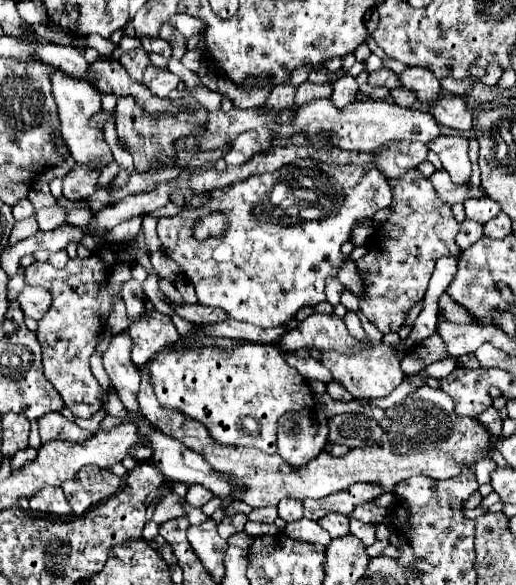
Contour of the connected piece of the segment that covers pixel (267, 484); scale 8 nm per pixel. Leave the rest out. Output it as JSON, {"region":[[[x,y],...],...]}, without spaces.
{"region":[[[147,365],[139,367],[139,375],[141,387],[137,393],[137,403],[141,419],[149,421],[161,433],[181,441],[185,447],[205,455],[205,459],[209,459],[209,463],[213,463],[217,471],[237,475],[237,479],[241,479],[241,483],[245,483],[247,487],[243,501],[251,507],[277,505],[285,497],[297,501],[323,499],[331,493],[343,491],[345,487],[357,481],[379,483],[381,487],[387,487],[387,491],[393,491],[397,483],[411,479],[413,475],[425,475],[431,479],[451,479],[461,469],[461,463],[473,465],[477,459],[489,457],[487,449],[493,447],[491,435],[481,427],[477,419],[457,415],[453,409],[453,399],[449,399],[445,391],[435,391],[425,385],[411,393],[403,403],[385,411],[385,419],[381,421],[385,433],[379,445],[375,443],[373,447],[349,449],[349,453],[343,457],[335,457],[323,451],[307,465],[293,467],[285,463],[277,453],[267,455],[255,447],[231,447],[217,443],[199,421],[189,419],[179,411],[171,411],[157,401],[153,385],[149,381]]]}

